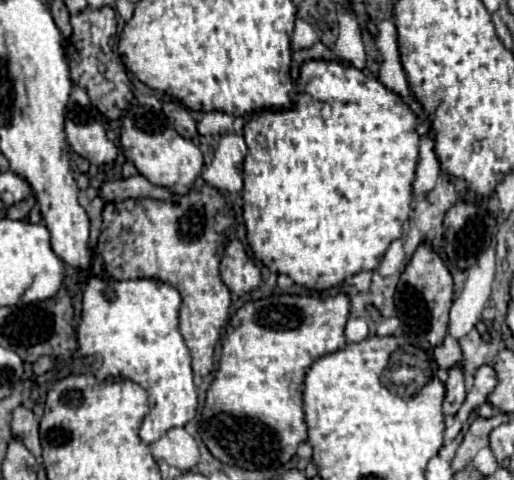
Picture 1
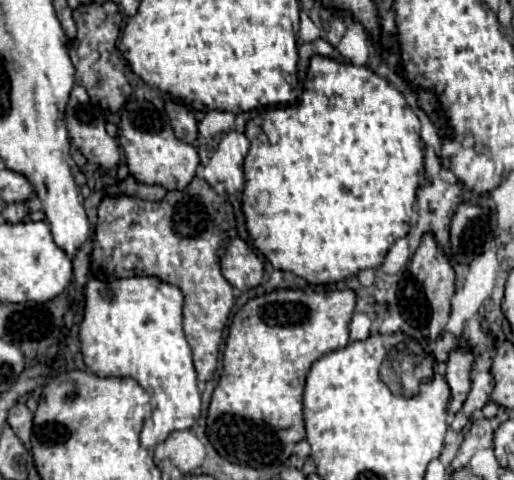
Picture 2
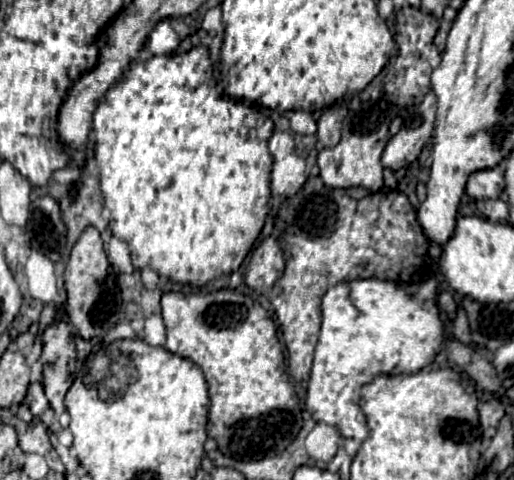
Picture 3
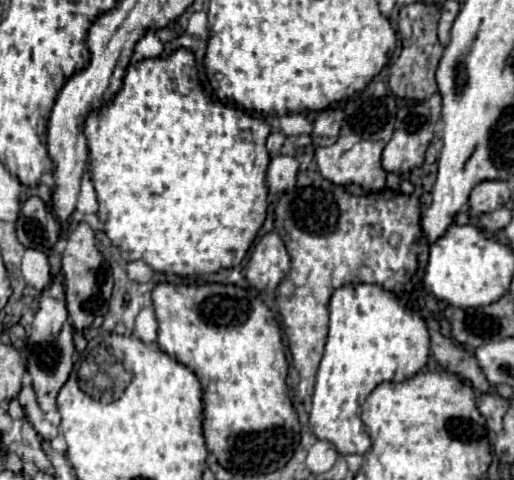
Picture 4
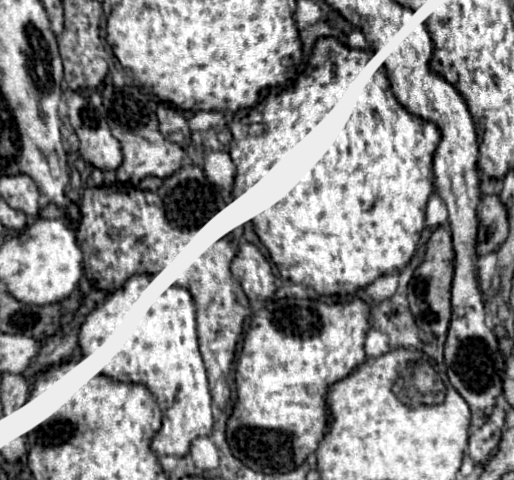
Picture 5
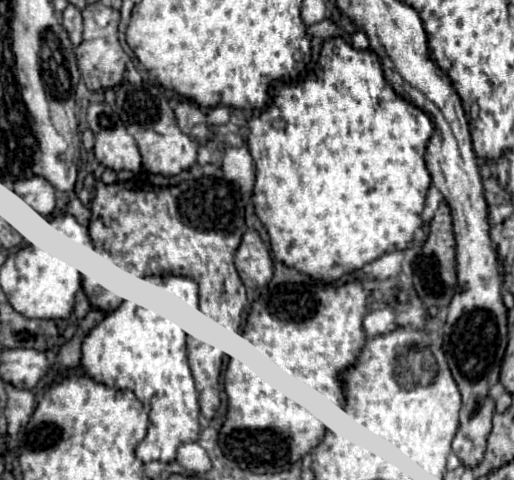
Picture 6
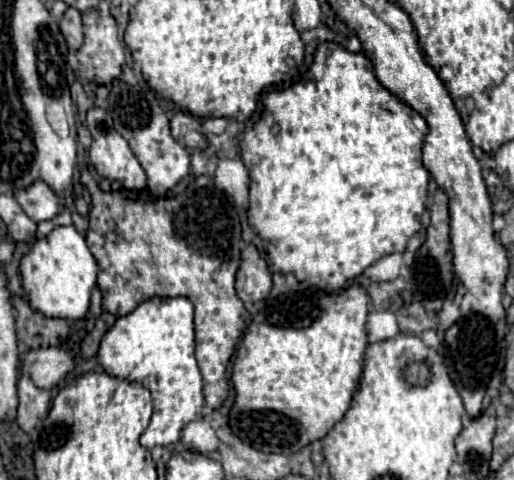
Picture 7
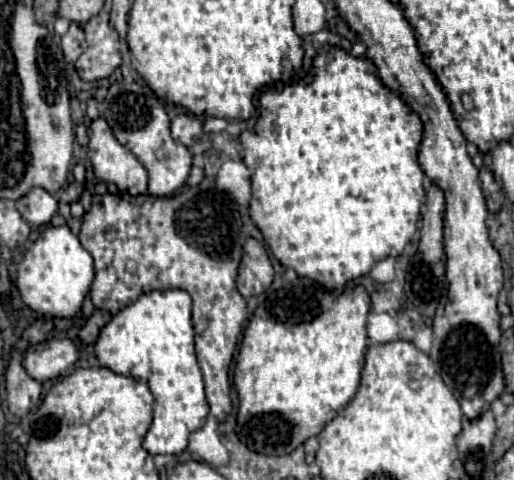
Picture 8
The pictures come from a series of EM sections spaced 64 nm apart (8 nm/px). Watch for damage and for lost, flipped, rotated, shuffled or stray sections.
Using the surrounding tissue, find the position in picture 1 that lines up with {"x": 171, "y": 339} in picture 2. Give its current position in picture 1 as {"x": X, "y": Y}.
{"x": 169, "y": 341}

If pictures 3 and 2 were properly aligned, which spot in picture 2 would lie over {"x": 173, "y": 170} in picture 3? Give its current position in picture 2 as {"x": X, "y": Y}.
{"x": 344, "y": 177}

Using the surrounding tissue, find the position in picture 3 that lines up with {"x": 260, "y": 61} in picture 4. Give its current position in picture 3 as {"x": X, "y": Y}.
{"x": 270, "y": 53}

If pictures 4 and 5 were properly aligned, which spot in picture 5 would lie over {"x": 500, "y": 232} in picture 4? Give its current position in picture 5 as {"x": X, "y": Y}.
{"x": 5, "y": 226}

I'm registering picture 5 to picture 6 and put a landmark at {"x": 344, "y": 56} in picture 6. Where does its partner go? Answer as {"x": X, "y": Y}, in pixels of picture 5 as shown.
{"x": 340, "y": 55}

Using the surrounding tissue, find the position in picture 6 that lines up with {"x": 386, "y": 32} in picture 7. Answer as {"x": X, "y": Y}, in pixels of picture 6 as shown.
{"x": 392, "y": 27}

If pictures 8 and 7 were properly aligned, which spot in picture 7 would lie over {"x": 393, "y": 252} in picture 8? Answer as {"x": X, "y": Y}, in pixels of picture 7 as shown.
{"x": 398, "y": 247}

